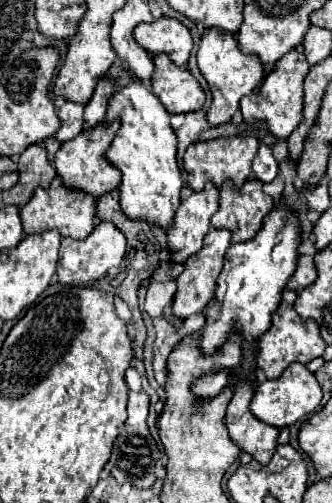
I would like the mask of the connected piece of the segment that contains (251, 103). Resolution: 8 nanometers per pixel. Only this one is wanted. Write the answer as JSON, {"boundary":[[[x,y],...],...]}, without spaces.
{"boundary":[[[295,49],[295,51],[289,51],[287,55],[283,55],[283,59],[279,59],[279,63],[275,63],[275,67],[263,79],[259,93],[255,93],[253,97],[241,99],[243,121],[247,121],[247,123],[265,121],[269,133],[275,139],[287,139],[291,135],[291,131],[295,131],[295,127],[299,125],[299,119],[301,119],[303,79],[307,75],[307,71],[309,71],[309,65],[307,65],[301,49]]]}

